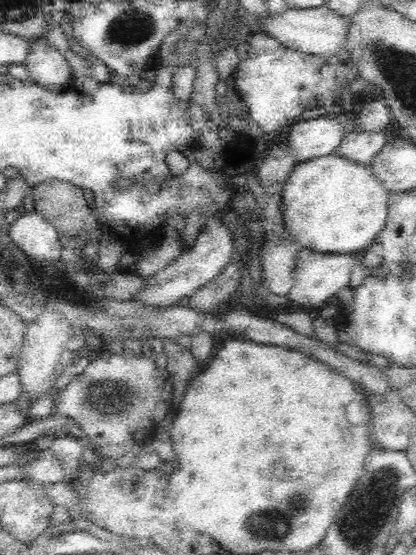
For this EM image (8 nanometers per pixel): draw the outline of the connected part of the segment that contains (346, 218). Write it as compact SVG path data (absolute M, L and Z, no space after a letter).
M333 154L297 163L282 190L282 217L298 248L360 254L384 229L389 192L369 166Z

